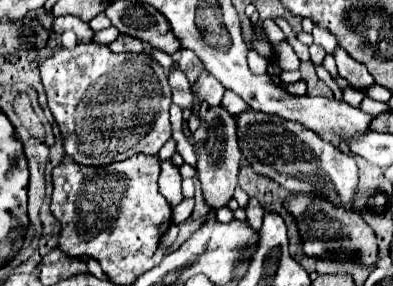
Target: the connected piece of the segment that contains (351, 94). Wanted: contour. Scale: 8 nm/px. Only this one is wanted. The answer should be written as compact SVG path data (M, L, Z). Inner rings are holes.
M347 86L343 89L343 100L353 107L359 107L365 95L360 91Z

